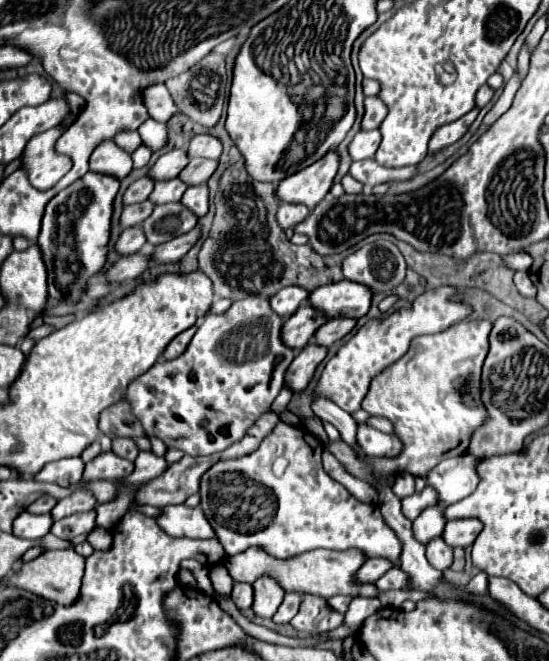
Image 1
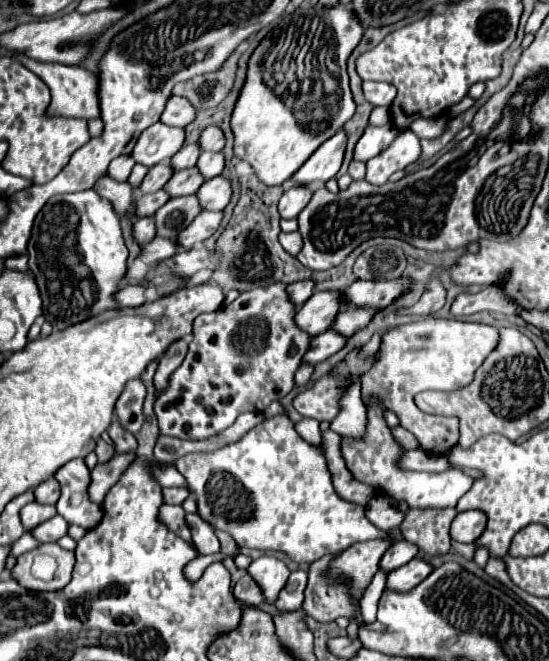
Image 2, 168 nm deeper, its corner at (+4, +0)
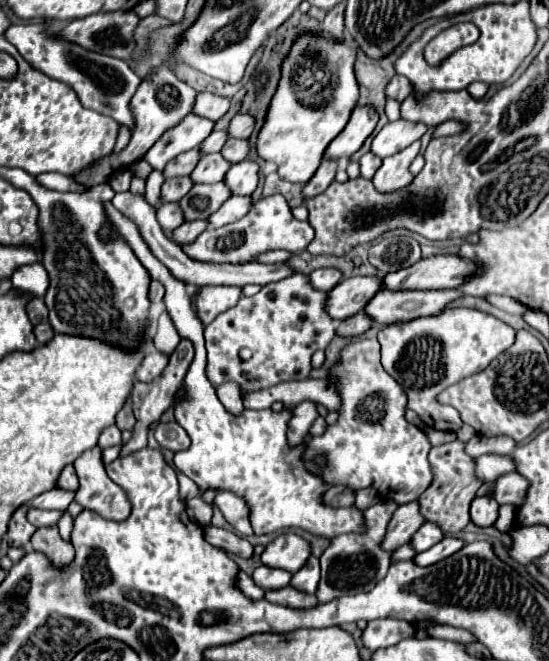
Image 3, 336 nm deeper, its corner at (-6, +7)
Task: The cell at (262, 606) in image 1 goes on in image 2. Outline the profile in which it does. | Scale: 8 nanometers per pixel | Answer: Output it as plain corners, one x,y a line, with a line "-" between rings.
263,555
263,557
255,559
247,571
263,589
267,603
273,603
277,599
277,593
287,583
287,577
291,573
289,567
281,559
271,557
271,555

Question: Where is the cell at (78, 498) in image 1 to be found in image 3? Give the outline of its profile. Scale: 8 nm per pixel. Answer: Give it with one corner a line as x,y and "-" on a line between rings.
181,340
177,350
171,354
169,358
169,364
165,366
163,374
159,378
155,378
155,382
149,382
145,388
137,388
137,382
133,386
133,412
135,412
135,418
137,418
137,424
135,424
135,430
133,430
133,438
121,448
121,454
119,456
127,456
127,454
133,454
141,448
147,446
147,432
149,432
149,426
159,420
159,416
173,406
173,400
175,400
175,394
179,390
179,386
183,384
183,378
185,378
185,372
189,368
193,360
193,344
189,340

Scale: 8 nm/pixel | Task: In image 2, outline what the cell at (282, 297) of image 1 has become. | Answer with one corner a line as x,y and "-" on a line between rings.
297,281
297,283
291,283
287,287
287,293
289,293
289,299
295,303
295,305
303,305
315,291
315,281

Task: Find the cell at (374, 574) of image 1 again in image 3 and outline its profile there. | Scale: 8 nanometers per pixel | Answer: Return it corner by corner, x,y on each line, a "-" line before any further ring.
425,522
415,536
411,538
411,544
415,548
415,552
425,552
427,548
431,548
433,544
437,544
443,536
439,534
439,526
431,526
431,522

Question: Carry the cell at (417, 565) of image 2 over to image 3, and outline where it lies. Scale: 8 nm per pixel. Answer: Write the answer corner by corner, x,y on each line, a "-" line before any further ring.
443,538
441,542
437,542
433,548
417,554
413,560
417,566
431,566
451,554
455,554
457,550
463,548
463,540
457,540
457,538

